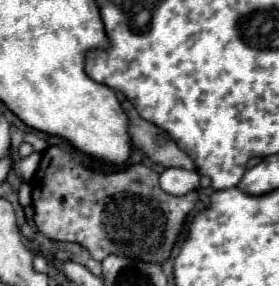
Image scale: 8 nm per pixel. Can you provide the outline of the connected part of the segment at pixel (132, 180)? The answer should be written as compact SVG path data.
M51 146L43 152L41 164L31 178L33 208L37 230L55 242L77 242L103 262L109 254L141 258L163 264L171 258L177 236L187 214L195 208L197 192L171 196L159 186L159 174L143 164L133 164L119 172L101 172L75 164L61 148Z

